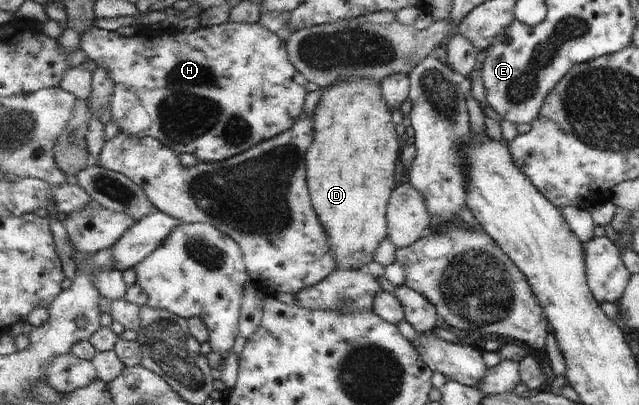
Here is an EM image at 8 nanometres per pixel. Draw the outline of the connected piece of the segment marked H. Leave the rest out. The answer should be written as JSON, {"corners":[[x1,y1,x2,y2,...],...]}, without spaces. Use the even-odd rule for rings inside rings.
{"corners":[[225,22,218,26,199,27,193,31,161,32,159,35,139,35,138,33,130,37,122,37,119,33,101,30,93,26,86,31,80,42,80,48,88,58,98,63,99,68,108,69,115,80,114,94,111,101,111,119,117,121,120,128,126,134,133,137,153,136,169,146,175,153,191,153,197,159,197,163,208,164,222,162,247,150,253,149,265,140,273,139,290,129,297,123,303,115,303,109,307,105,307,85,308,79,295,67,290,60,288,40,279,39,277,35,268,31,259,23,242,24]]}

